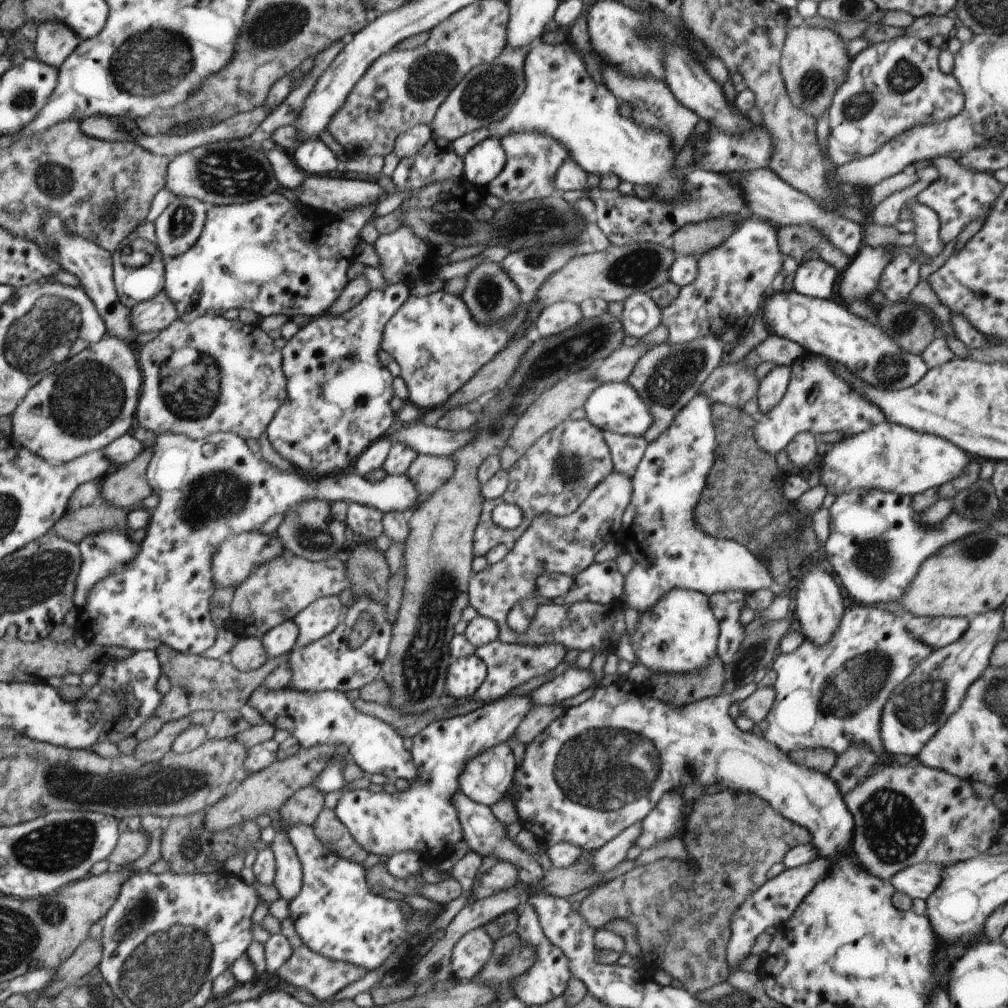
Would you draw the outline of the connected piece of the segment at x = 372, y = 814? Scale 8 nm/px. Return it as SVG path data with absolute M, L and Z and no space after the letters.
M530 694L504 696L495 701L484 703L480 708L468 714L457 715L445 720L436 720L416 734L413 738L411 750L412 760L416 766L418 778L414 782L409 782L408 790L396 792L394 794L383 792L372 792L368 789L356 789L341 794L340 800L334 808L336 816L342 824L350 831L352 838L360 844L366 852L378 854L378 856L392 856L398 852L418 852L425 863L425 870L436 871L440 866L450 864L454 847L463 838L462 826L458 820L456 808L452 808L452 796L456 794L458 788L458 778L460 770L464 770L464 764L472 760L476 754L498 746L513 736L518 725L526 714L532 710L534 704L530 700Z

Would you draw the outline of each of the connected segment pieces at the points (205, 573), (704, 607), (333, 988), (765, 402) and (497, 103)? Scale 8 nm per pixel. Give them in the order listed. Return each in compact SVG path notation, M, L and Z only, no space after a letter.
M167 432L159 434L155 442L155 456L152 457L151 464L147 469L147 478L151 482L151 486L155 490L156 496L158 496L158 506L151 513L150 525L147 528L147 534L140 543L140 556L130 560L122 572L116 572L112 574L106 581L100 582L96 585L96 588L92 590L92 596L86 606L77 609L78 619L75 625L75 632L81 636L85 641L95 644L105 649L109 646L117 646L118 648L125 648L131 651L143 651L143 650L156 650L159 646L171 646L172 649L182 652L182 654L202 654L206 653L208 648L216 642L216 626L212 622L212 614L210 614L210 598L215 591L215 579L212 574L214 569L214 556L220 545L222 545L228 538L240 534L240 532L252 532L252 530L259 530L259 528L270 521L272 516L276 514L286 514L292 506L302 504L306 500L312 500L312 498L318 498L318 500L324 500L324 502L334 501L347 501L348 503L355 502L367 507L375 508L376 510L387 512L403 512L407 515L411 515L416 508L418 508L418 497L420 494L416 492L416 486L412 484L412 480L408 478L408 474L387 474L382 478L381 481L371 483L368 479L364 479L358 473L350 469L347 472L338 474L332 474L332 476L319 476L314 477L304 476L302 473L296 471L296 473L280 472L276 467L270 463L264 461L260 455L254 454L246 444L245 440L233 432L223 432L211 434L206 438L200 440L192 440L188 436L180 436L179 434L172 434Z
M680 588L670 590L650 610L644 610L644 614L639 615L635 629L634 635L630 638L630 643L638 665L650 668L656 676L658 674L698 672L704 666L708 666L718 655L719 622L712 612L709 596L698 592L698 590L682 590Z
M304 944L295 948L290 958L277 971L278 976L286 980L286 982L294 986L300 986L300 988L308 990L316 998L325 1001L336 997L340 990L362 979L368 973L370 972L364 972L364 970L360 970L358 966L354 966L350 962L334 961L332 958L326 958L326 956L310 950Z
M775 365L770 372L761 380L757 397L759 413L770 412L788 392L791 366Z
M533 45L528 48L506 47L490 64L472 68L436 111L430 124L433 134L453 142L466 133L504 120L511 105L526 90L524 61Z

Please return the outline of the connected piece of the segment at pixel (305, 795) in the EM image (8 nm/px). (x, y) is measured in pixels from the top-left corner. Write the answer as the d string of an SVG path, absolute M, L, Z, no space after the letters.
M310 785L294 792L280 811L281 816L288 822L307 823L314 827L316 817L324 808L324 795Z

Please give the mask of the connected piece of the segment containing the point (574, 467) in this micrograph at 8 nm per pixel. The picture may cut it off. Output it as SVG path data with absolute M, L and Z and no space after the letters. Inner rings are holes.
M566 419L560 423L555 429L549 430L546 434L543 434L528 450L526 454L516 461L514 466L508 469L509 483L506 492L500 496L500 498L485 500L481 510L478 526L474 531L473 536L473 553L474 556L486 556L489 550L492 550L493 546L504 544L509 550L518 542L518 539L524 534L525 530L528 530L527 523L532 521L538 516L546 518L549 515L555 515L556 517L566 516L571 511L575 511L584 500L591 490L602 482L604 478L610 476L613 471L613 462L611 454L604 438L602 438L602 429L594 426L588 419L571 420ZM498 504L512 504L512 506L518 506L522 512L524 512L524 521L518 528L512 530L506 530L496 524L491 519L492 510L498 506Z

